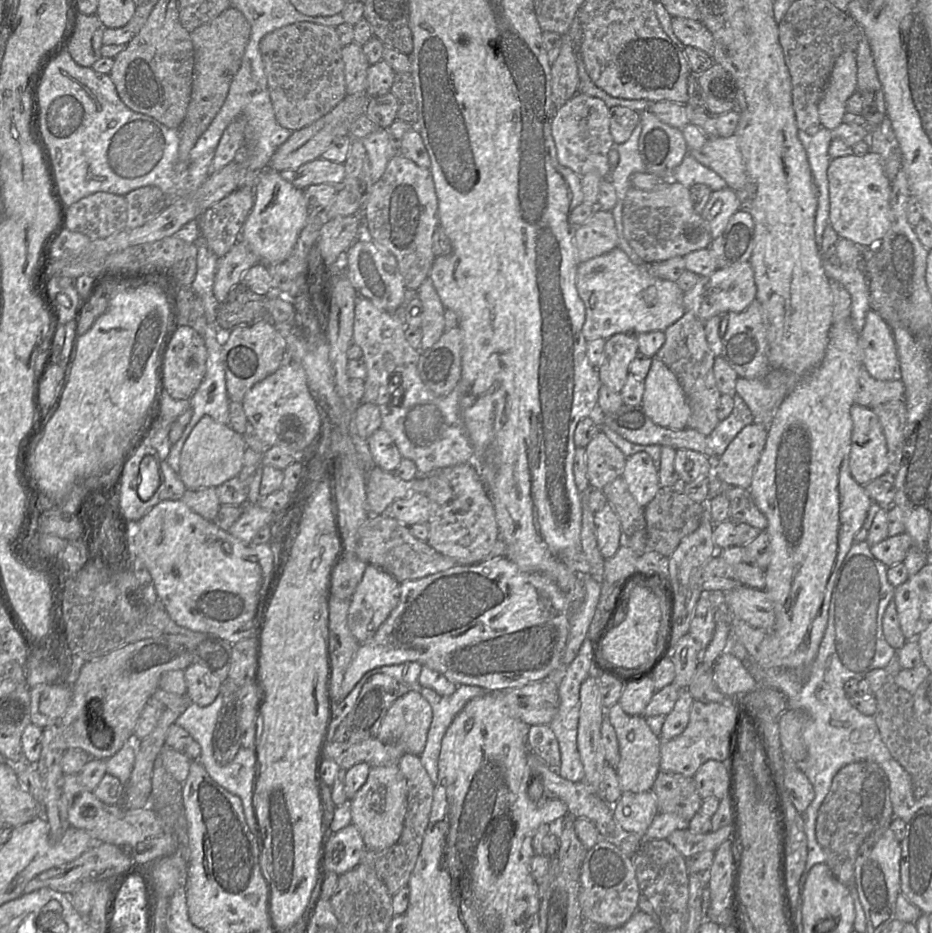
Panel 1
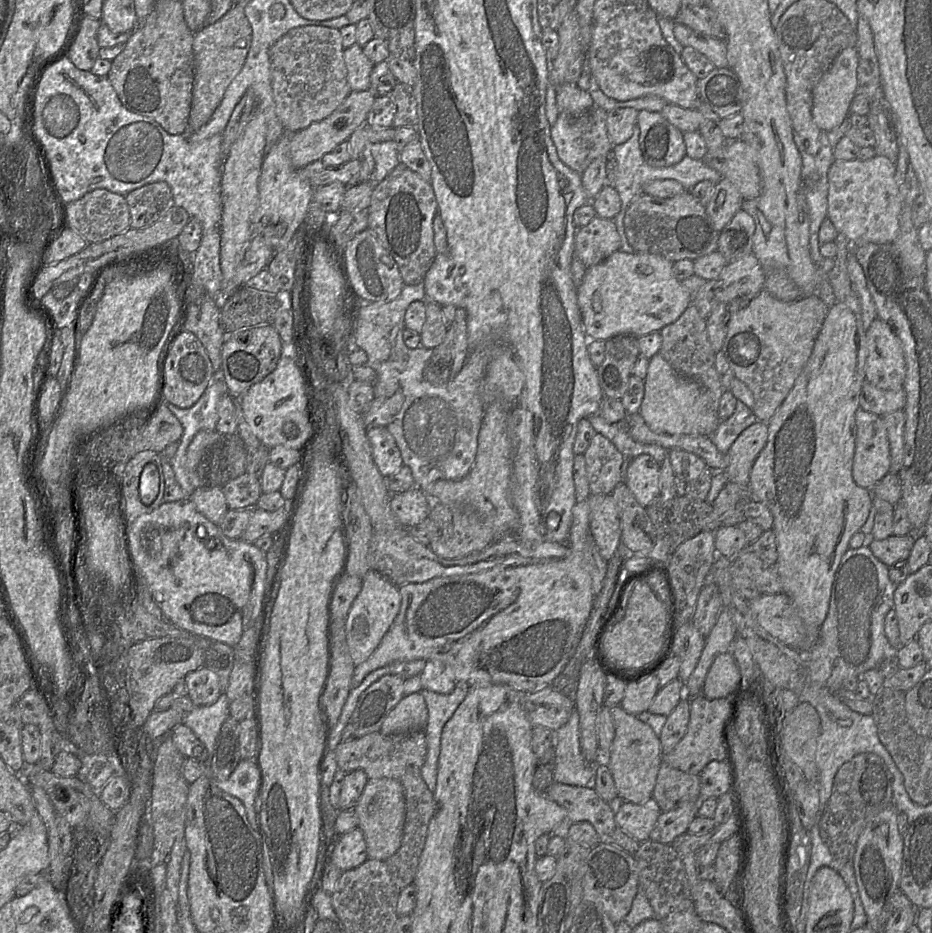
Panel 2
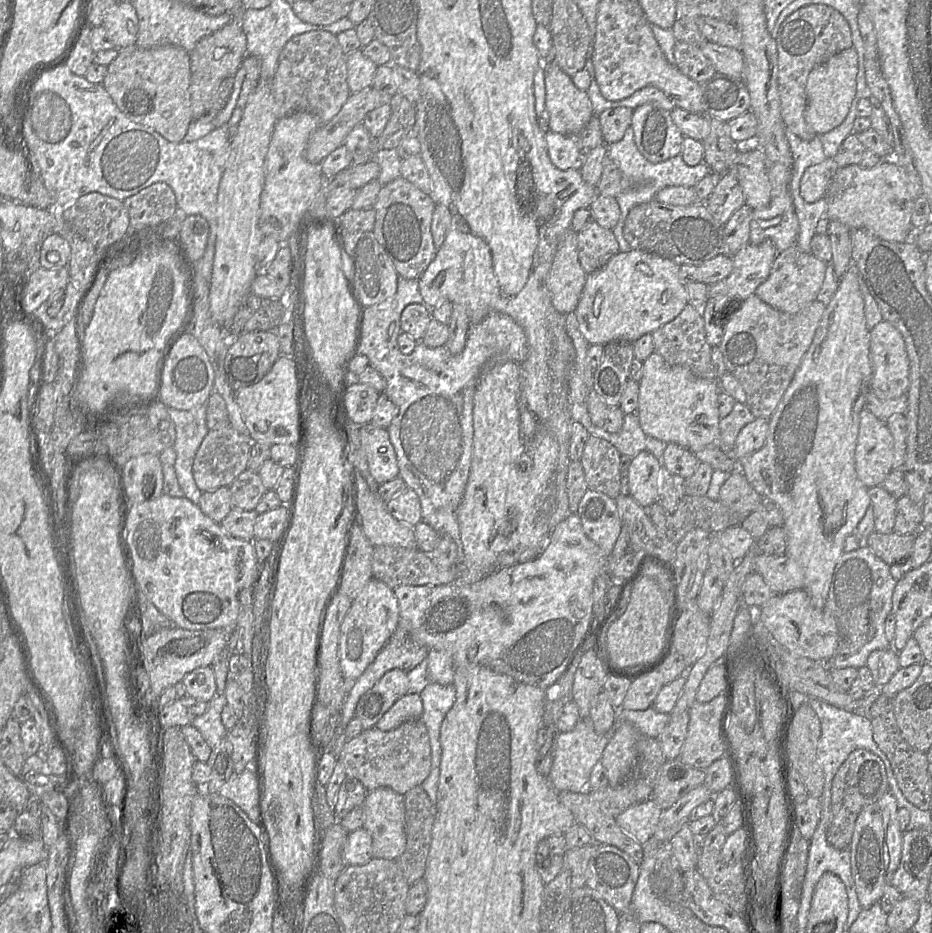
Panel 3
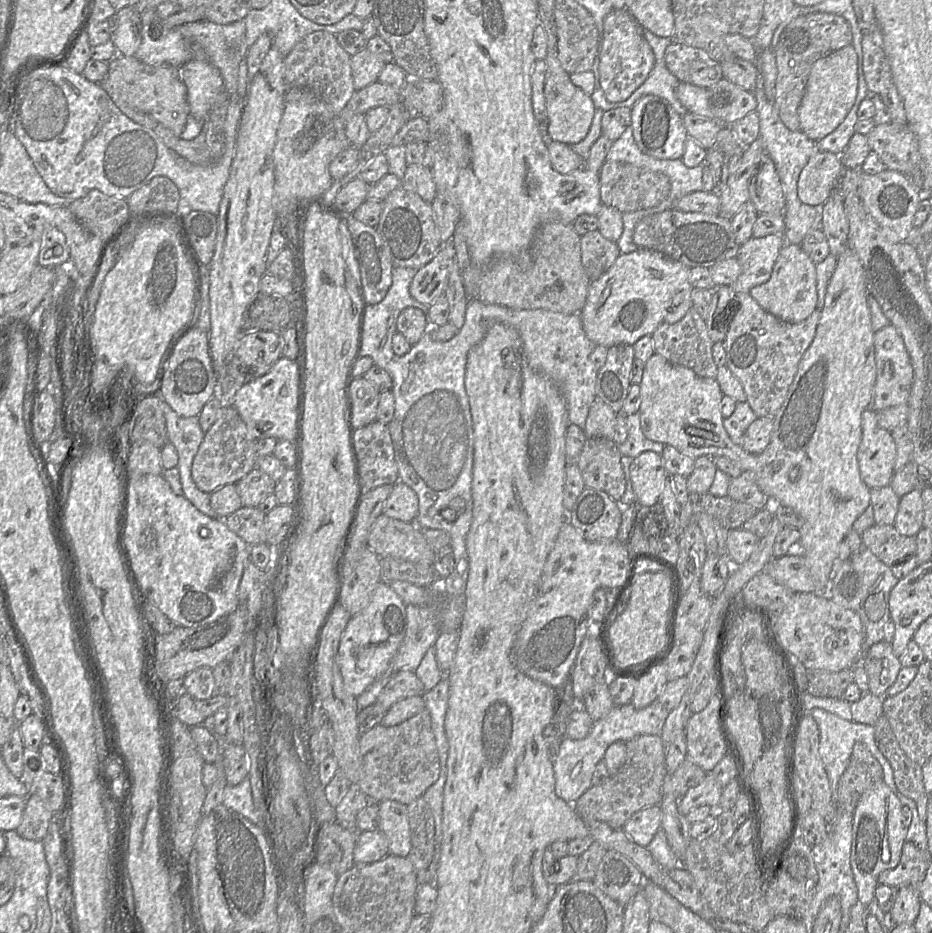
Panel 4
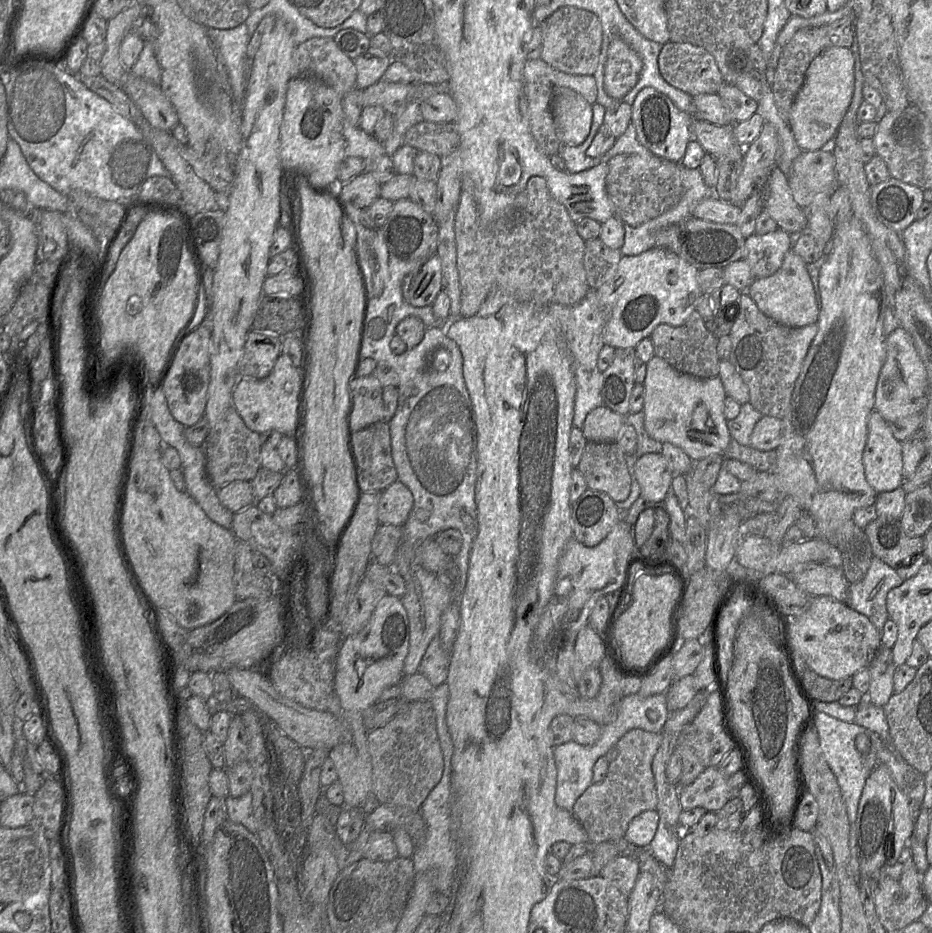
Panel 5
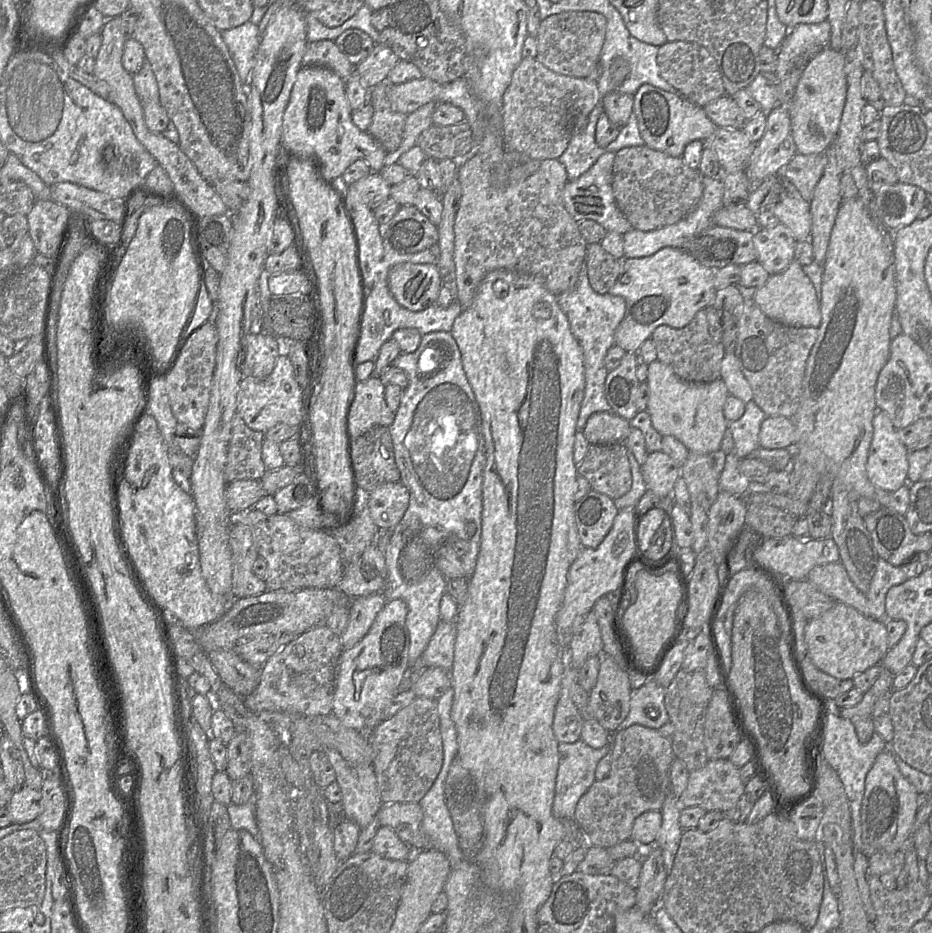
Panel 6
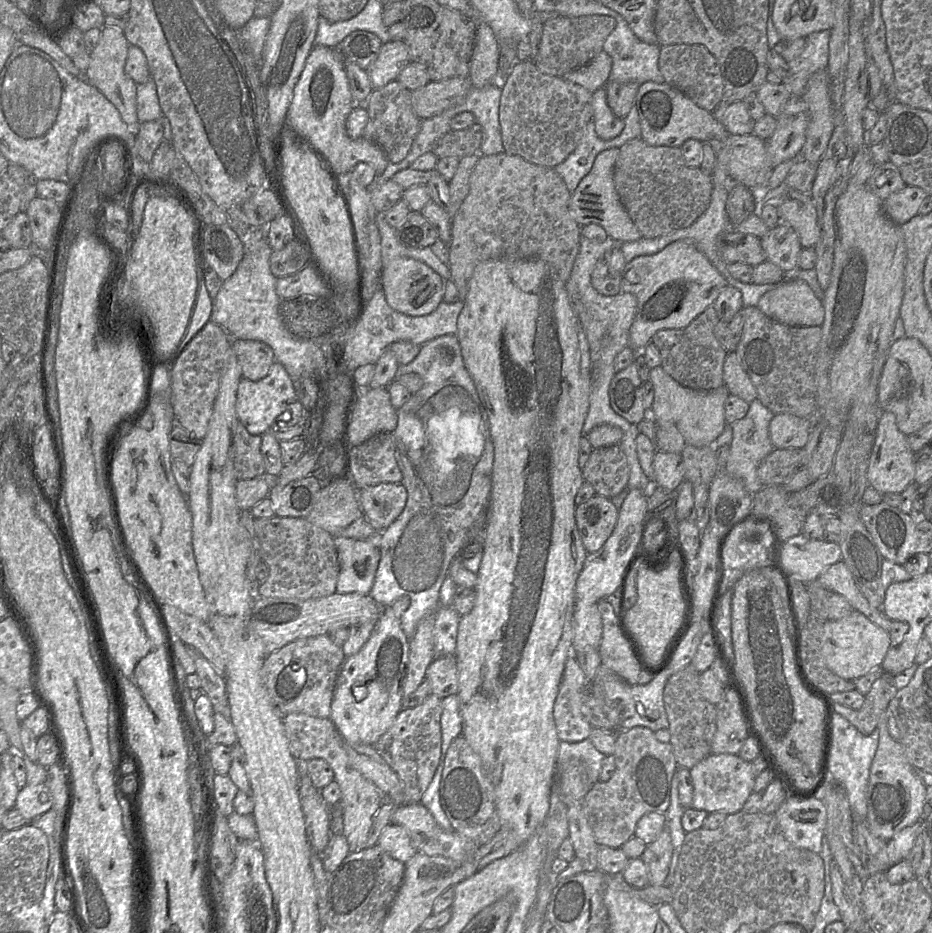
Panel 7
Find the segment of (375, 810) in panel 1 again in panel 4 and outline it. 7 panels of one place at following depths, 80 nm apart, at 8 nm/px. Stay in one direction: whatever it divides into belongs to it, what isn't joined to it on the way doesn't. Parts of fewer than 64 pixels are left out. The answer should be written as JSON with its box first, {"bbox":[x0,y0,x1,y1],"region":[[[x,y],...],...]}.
{"bbox":[377,800,411,857],"region":[[[383,800],[377,805],[378,830],[387,840],[389,854],[406,857],[411,849],[407,806],[394,800]]]}

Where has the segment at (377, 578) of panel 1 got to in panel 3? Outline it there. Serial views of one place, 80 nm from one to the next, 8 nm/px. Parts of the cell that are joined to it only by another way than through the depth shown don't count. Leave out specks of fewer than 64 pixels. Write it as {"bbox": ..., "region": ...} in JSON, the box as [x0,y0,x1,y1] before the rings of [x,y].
{"bbox":[339,577,399,681],"region":[[[372,577],[353,599],[345,615],[339,637],[339,665],[343,678],[356,681],[375,660],[398,627],[399,604],[394,590]]]}

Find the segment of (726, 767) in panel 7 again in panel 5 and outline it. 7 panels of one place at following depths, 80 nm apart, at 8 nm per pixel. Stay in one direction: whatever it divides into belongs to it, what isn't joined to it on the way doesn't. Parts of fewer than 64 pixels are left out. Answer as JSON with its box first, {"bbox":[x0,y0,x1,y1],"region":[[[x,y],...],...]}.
{"bbox":[679,766,730,812],"region":[[[716,766],[706,767],[691,784],[679,788],[682,810],[702,807],[706,811],[717,812],[730,799],[728,777]]]}

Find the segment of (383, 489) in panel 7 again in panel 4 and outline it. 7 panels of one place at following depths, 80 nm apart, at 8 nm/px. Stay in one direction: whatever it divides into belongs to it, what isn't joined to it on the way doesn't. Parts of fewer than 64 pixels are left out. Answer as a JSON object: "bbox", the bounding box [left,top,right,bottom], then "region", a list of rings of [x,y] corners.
{"bbox":[382,481,418,523],"region":[[[397,481],[384,502],[382,514],[407,523],[414,523],[418,513],[416,493],[406,484]]]}

